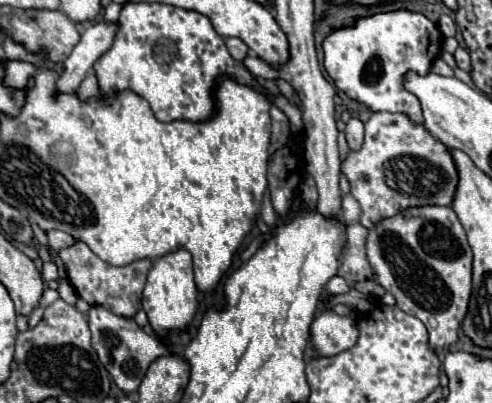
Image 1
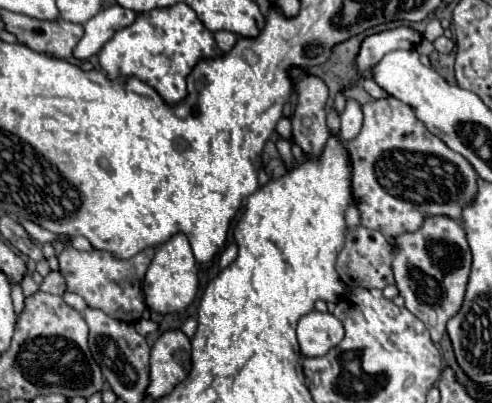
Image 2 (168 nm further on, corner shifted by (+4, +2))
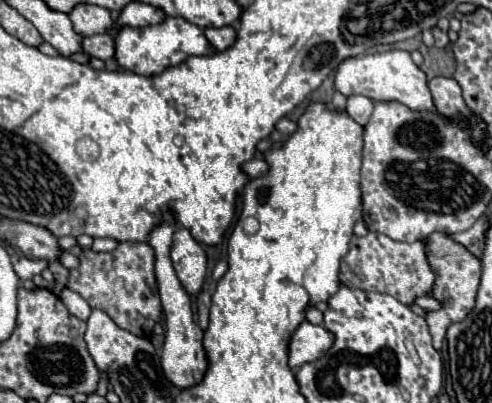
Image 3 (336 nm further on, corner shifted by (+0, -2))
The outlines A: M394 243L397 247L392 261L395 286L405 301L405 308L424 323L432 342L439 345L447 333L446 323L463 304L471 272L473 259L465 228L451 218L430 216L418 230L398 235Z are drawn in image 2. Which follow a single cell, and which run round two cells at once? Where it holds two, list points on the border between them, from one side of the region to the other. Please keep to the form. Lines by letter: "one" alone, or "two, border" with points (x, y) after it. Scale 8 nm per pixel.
A: one

